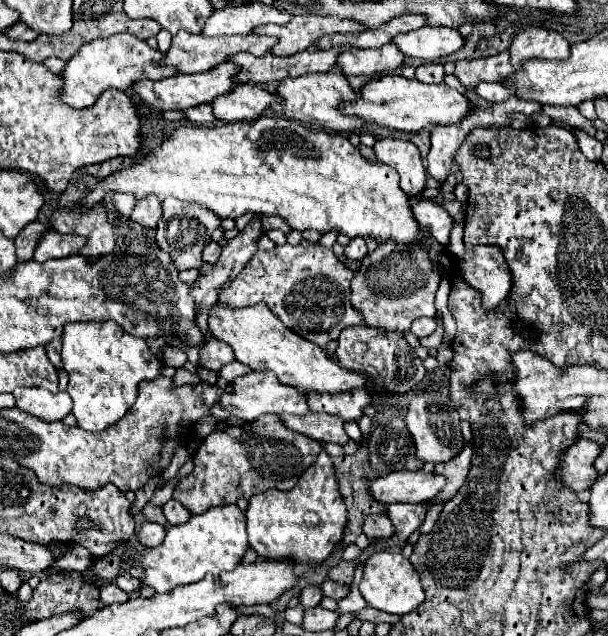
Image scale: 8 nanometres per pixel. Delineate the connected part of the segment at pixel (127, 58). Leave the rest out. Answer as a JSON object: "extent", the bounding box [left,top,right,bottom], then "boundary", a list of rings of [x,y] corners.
{"extent":[60,33,176,109],"boundary":[[[118,33],[114,37],[90,41],[82,45],[82,49],[66,63],[64,71],[60,73],[62,77],[60,101],[74,109],[84,109],[90,107],[98,99],[98,95],[110,87],[126,91],[136,81],[164,79],[176,73],[176,69],[170,69],[160,61],[162,61],[162,53],[158,49],[150,49],[146,41],[140,41],[130,33]]]}

